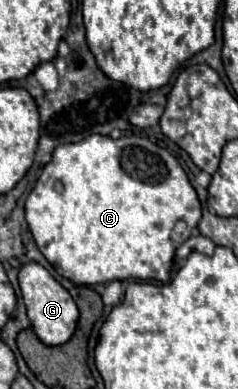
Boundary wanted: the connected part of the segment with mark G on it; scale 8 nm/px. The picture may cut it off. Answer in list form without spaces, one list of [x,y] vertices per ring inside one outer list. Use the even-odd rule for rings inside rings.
[[[26,263],[18,273],[18,283],[24,297],[28,319],[38,339],[46,345],[66,343],[72,337],[78,321],[78,307],[70,297],[70,293],[40,263]]]

